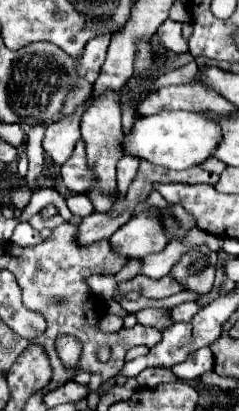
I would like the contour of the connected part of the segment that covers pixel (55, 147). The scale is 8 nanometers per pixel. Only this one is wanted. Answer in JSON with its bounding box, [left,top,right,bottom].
[42,100,92,166]

